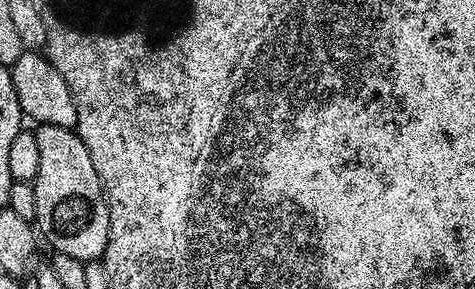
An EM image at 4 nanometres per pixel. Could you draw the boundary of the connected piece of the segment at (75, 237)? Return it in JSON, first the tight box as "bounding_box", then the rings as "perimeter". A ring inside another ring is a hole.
{"bounding_box":[31,124,109,262],"perimeter":[[[43,124],[36,129],[36,134],[39,174],[31,183],[37,211],[35,224],[44,243],[46,240],[57,254],[67,254],[84,262],[100,261],[105,255],[109,237],[109,206],[87,146],[83,146],[72,128]]]}

